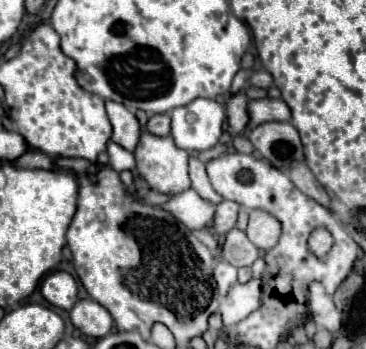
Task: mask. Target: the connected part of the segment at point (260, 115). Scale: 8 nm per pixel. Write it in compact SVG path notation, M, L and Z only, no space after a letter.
M250 100L248 102L248 116L252 116L252 124L248 128L254 128L256 124L264 124L268 120L290 120L290 108L284 100Z

